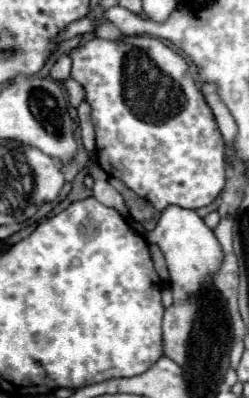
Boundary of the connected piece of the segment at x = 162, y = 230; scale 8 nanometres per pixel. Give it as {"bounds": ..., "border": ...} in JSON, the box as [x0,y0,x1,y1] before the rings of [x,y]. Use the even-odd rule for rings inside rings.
{"bounds":[146,205,224,365],"border":[[[170,205],[168,209],[162,211],[162,217],[156,229],[146,233],[146,239],[148,243],[156,243],[164,253],[164,259],[170,271],[170,287],[174,293],[174,303],[166,309],[164,321],[162,321],[162,349],[166,357],[176,361],[178,365],[184,365],[186,345],[190,341],[194,321],[200,313],[200,293],[204,285],[212,281],[220,271],[224,253],[212,229],[206,227],[206,223],[196,215],[196,211],[180,209],[176,205]]]}

